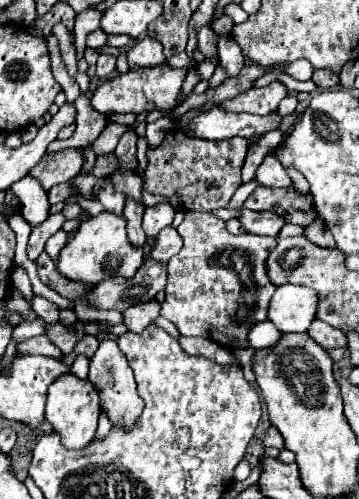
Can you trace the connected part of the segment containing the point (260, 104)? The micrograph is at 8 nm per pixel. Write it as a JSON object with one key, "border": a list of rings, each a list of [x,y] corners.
{"border":[[[273,82],[265,88],[251,88],[249,92],[243,92],[237,98],[219,104],[219,108],[227,112],[249,112],[249,114],[265,116],[265,114],[273,114],[285,96],[287,96],[287,88],[279,82]]]}

